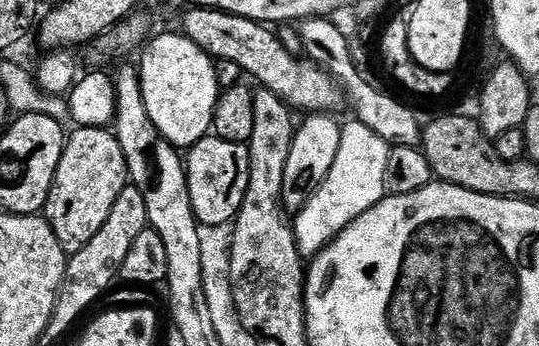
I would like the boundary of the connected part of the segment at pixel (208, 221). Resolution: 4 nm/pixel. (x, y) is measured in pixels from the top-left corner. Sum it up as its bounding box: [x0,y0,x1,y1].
[185,134,250,227]

